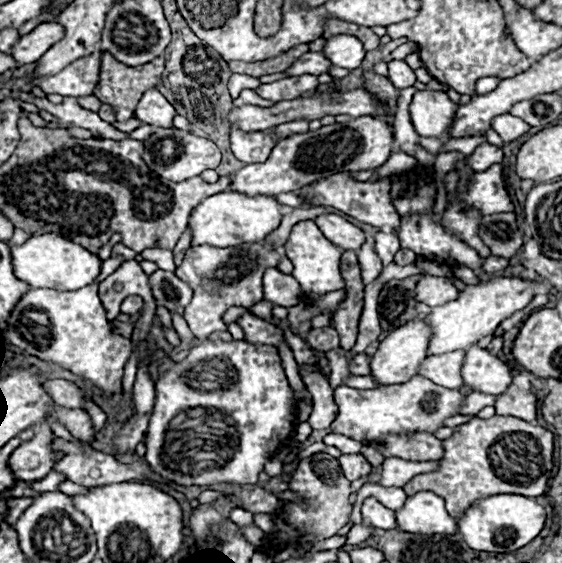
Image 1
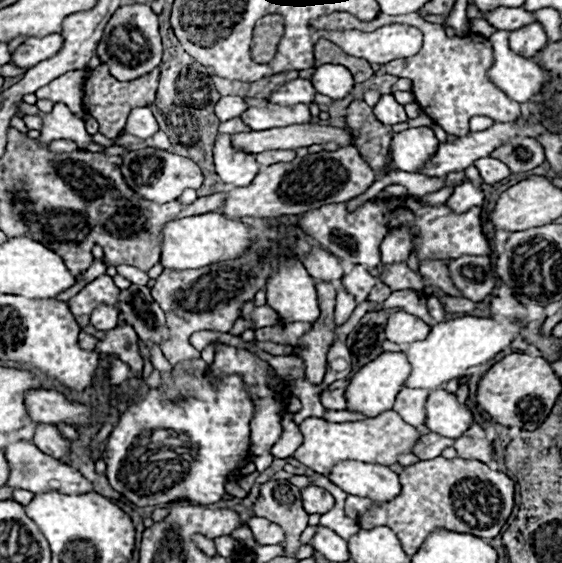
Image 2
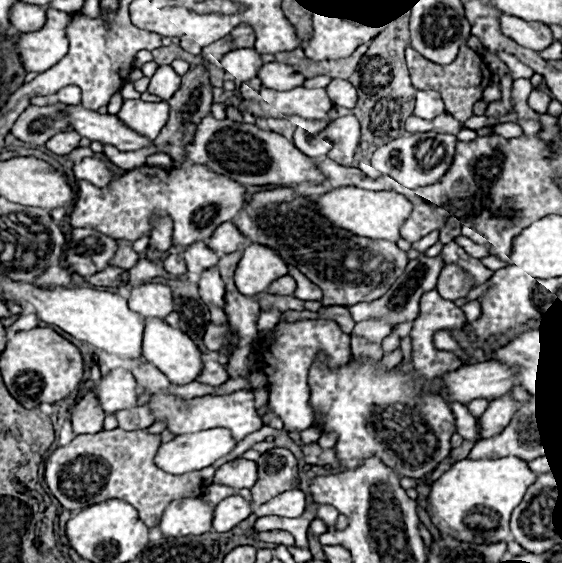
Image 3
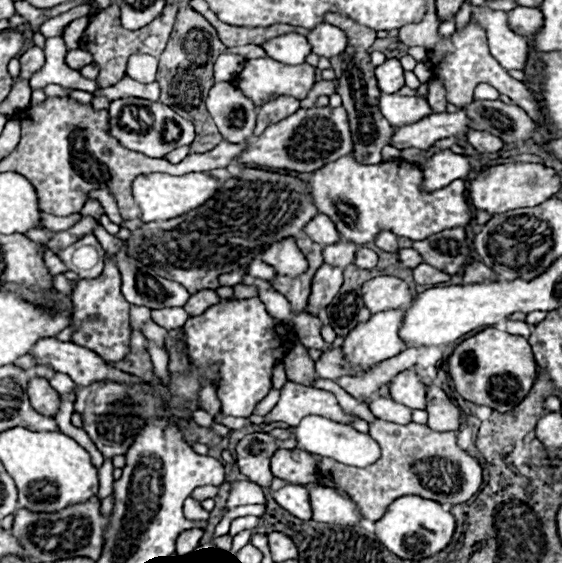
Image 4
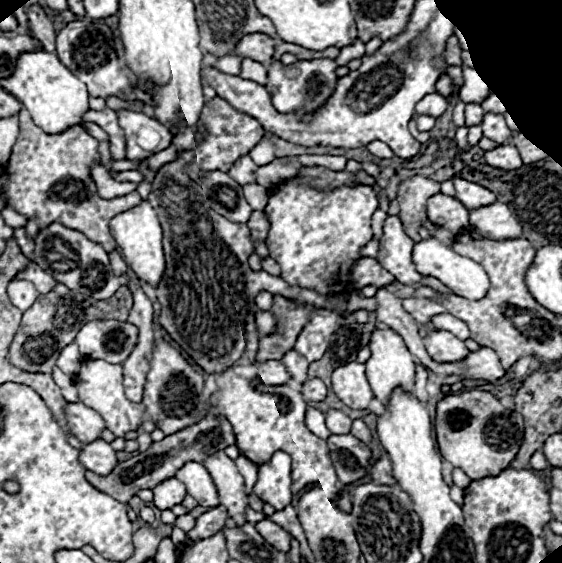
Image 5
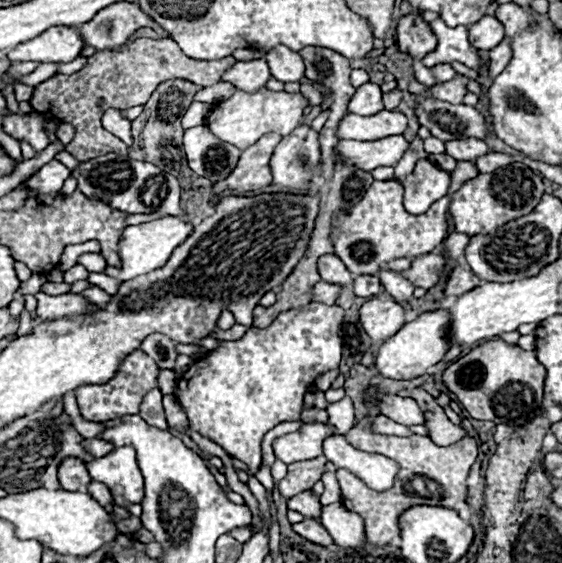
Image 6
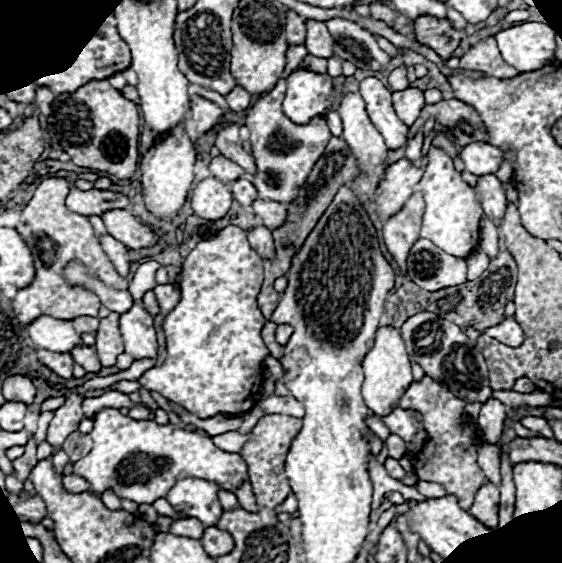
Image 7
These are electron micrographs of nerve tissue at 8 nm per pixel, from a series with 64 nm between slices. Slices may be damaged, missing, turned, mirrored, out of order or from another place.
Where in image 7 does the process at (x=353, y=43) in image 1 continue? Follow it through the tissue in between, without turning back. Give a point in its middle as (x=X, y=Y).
(x=481, y=159)

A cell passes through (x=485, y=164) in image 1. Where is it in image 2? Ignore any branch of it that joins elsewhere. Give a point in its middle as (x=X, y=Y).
(x=465, y=196)

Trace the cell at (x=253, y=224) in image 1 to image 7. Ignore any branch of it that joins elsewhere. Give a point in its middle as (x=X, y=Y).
(x=386, y=370)

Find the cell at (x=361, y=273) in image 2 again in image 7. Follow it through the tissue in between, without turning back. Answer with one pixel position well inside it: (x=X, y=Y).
(x=260, y=239)

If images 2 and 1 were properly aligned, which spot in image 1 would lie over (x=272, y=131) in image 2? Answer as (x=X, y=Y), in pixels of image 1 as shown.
(x=283, y=104)

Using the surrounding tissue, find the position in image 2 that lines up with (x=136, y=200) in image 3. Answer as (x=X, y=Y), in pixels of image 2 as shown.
(x=417, y=227)

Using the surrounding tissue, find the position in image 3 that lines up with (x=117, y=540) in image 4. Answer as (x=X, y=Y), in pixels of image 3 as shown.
(x=406, y=561)

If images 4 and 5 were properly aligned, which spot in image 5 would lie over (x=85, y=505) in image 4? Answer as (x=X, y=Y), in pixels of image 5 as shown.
(x=361, y=20)

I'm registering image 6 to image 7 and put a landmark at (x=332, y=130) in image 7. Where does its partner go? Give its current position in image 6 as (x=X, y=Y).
(x=379, y=179)

